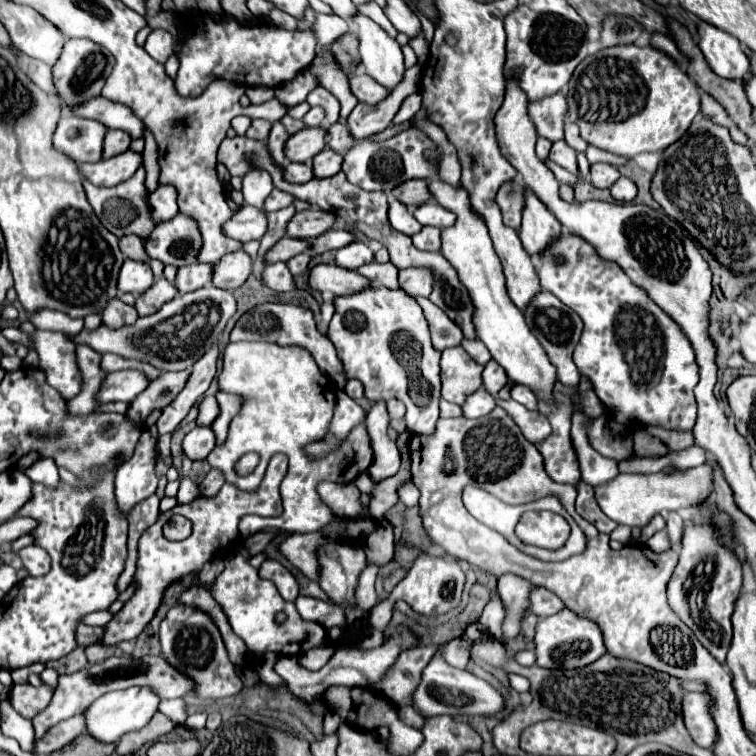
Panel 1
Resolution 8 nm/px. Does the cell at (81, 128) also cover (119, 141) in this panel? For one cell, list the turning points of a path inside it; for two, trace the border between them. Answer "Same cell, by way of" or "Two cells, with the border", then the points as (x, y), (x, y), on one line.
Two cells, with the border (102, 159), (104, 139), (107, 135), (108, 129)

